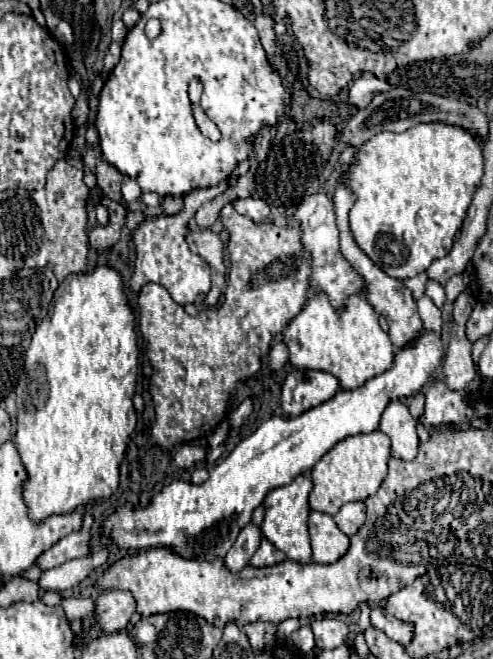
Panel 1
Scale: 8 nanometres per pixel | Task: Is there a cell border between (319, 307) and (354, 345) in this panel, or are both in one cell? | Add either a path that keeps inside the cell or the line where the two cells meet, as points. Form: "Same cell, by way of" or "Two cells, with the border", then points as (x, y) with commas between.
Same cell, by way of (325, 333)

